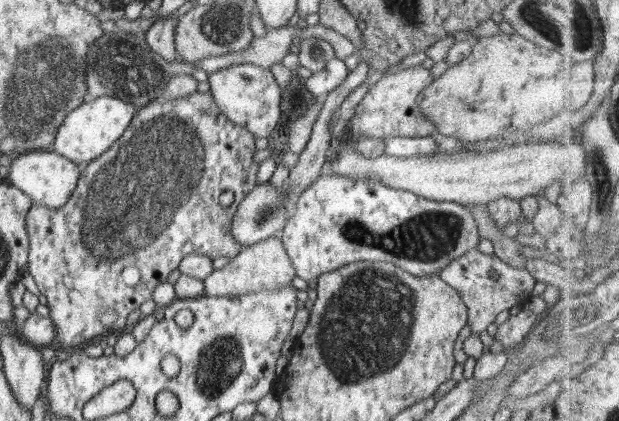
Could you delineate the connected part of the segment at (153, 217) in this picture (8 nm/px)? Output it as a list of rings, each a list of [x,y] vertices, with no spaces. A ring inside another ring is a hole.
[[[195,93],[180,99],[166,100],[163,97],[155,99],[152,103],[137,109],[129,127],[105,153],[96,157],[91,163],[82,166],[82,172],[78,179],[77,187],[73,190],[72,196],[59,209],[41,205],[36,201],[32,202],[28,216],[25,219],[25,229],[29,237],[29,274],[35,280],[35,284],[41,295],[47,299],[47,307],[50,310],[50,318],[53,320],[56,329],[55,347],[62,354],[68,348],[76,349],[83,341],[89,339],[97,340],[100,336],[112,331],[121,332],[125,327],[127,315],[132,311],[140,309],[141,305],[152,299],[153,291],[157,285],[167,282],[169,274],[178,269],[183,258],[190,254],[200,254],[215,260],[220,257],[235,258],[244,248],[237,243],[231,232],[232,220],[237,206],[245,199],[245,196],[256,185],[255,176],[259,163],[253,160],[255,153],[255,136],[246,128],[233,123],[215,103],[212,93]],[[223,191],[231,191],[234,201],[231,205],[223,207],[219,202],[219,195]]]

